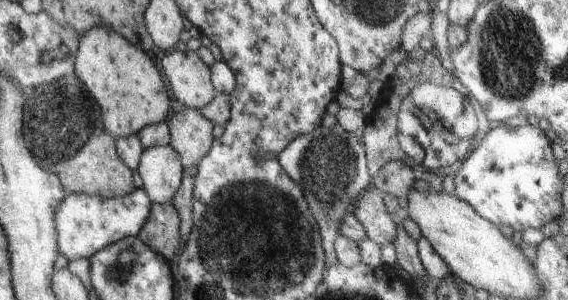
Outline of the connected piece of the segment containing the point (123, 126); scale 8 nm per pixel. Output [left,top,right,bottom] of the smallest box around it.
[76,26,170,137]

